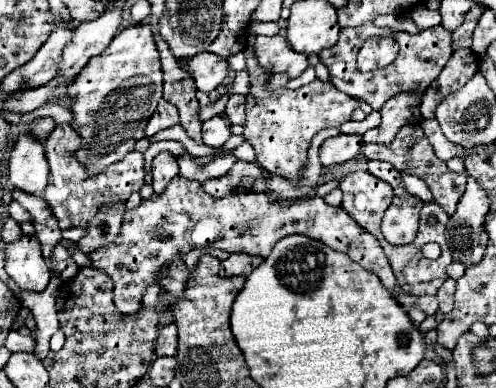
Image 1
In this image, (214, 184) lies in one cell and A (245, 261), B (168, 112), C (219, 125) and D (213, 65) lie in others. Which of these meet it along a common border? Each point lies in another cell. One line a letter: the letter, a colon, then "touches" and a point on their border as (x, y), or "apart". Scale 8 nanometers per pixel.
A: apart
B: apart
C: apart
D: apart

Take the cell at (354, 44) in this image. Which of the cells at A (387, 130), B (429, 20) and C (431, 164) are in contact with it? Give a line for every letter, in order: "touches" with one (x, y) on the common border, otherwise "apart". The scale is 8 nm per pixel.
A: touches (396, 94)
B: touches (430, 27)
C: apart

